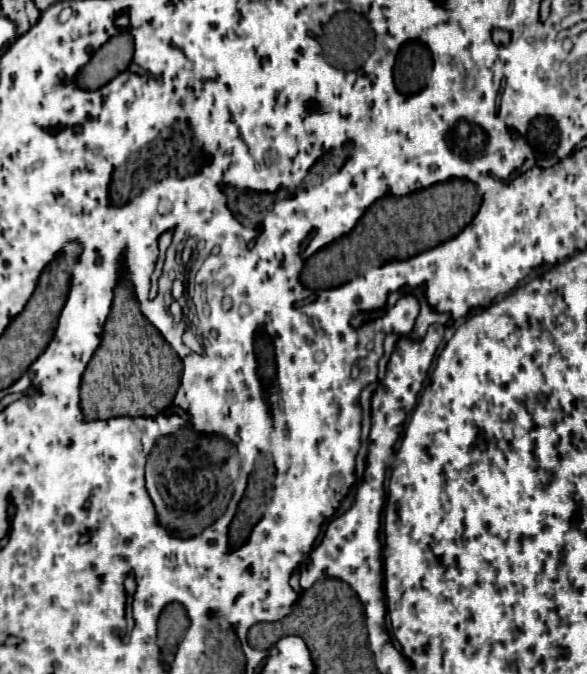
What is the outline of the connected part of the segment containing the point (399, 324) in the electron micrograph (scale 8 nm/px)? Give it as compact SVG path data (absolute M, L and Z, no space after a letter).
M403 294L401 300L397 302L399 304L393 308L393 314L395 314L393 332L409 334L413 330L415 318L419 316L419 300L415 298L415 294Z

